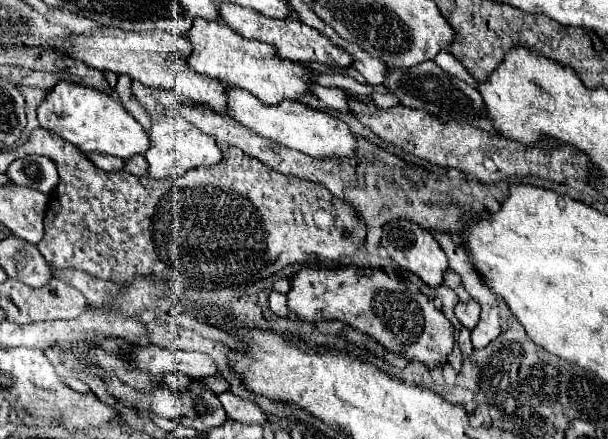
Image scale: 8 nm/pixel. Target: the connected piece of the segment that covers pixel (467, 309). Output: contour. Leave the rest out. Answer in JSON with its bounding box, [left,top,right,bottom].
[456,299,480,329]

